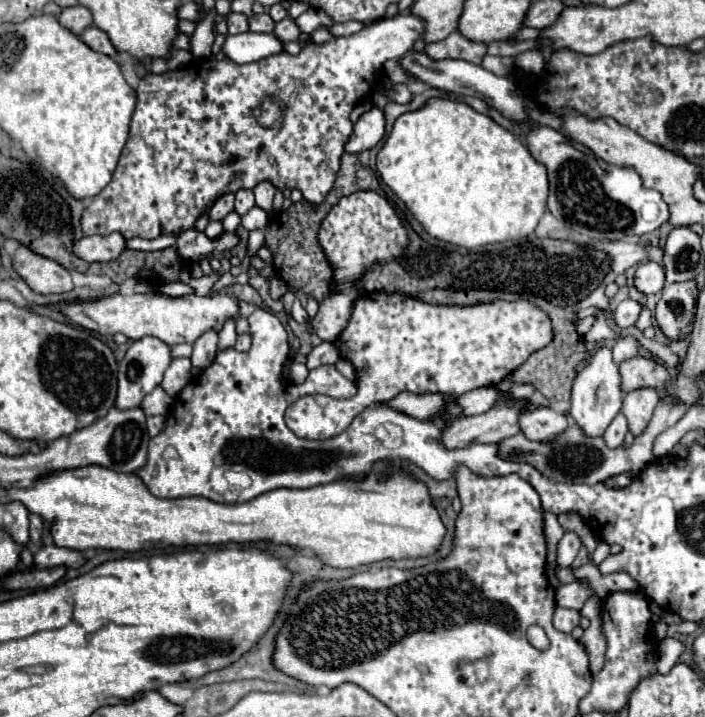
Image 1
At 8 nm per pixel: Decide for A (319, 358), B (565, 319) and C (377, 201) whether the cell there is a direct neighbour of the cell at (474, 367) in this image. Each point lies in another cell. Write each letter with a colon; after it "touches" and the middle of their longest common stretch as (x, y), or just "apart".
A: touches (338, 349)
B: touches (552, 328)
C: touches (350, 318)

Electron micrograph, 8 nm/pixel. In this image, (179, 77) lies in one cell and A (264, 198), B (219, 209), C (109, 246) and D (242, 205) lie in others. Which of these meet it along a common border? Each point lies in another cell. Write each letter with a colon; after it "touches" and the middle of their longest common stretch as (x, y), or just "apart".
A: touches (269, 181)
B: touches (217, 198)
C: touches (108, 233)
D: touches (243, 187)

